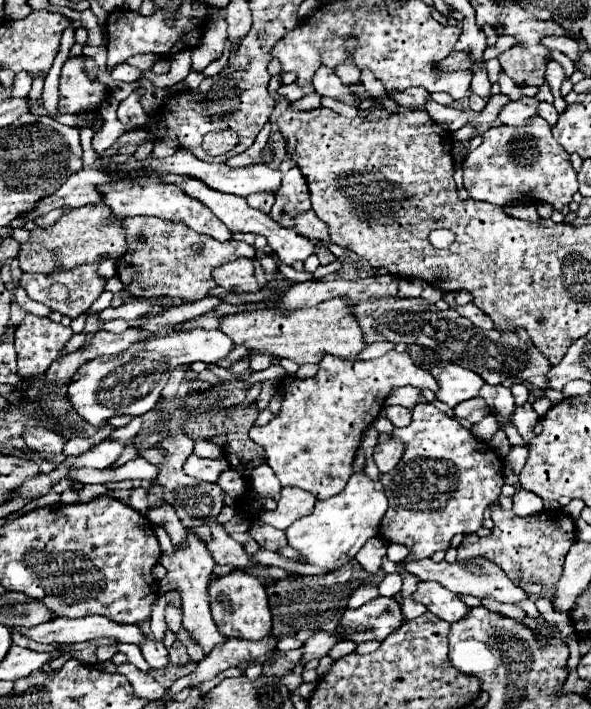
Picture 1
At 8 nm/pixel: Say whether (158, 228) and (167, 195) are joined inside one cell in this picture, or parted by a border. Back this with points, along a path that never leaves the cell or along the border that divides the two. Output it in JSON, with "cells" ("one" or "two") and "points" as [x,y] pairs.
{"cells":"two","points":[[124,220],[126,217],[133,216],[154,216],[175,222],[184,222],[194,231],[213,237]]}

